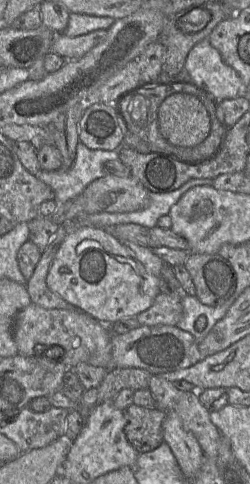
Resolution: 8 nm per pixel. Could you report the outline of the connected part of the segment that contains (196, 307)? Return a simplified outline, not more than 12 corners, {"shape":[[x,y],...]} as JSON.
{"shape":[[195,295],[181,300],[176,326],[199,342],[226,315],[233,302],[208,306]]}

